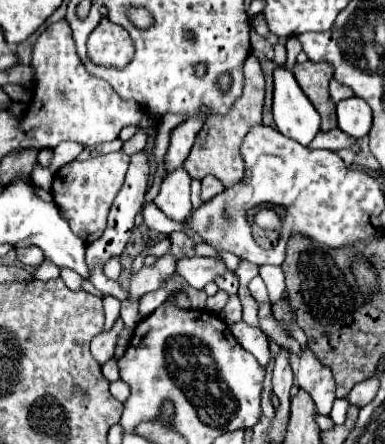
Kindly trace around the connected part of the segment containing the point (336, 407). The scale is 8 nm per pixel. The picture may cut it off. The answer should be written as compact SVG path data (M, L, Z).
M348 398L335 399L330 413L330 418L334 420L334 424L342 424L346 418L347 409L349 407Z

